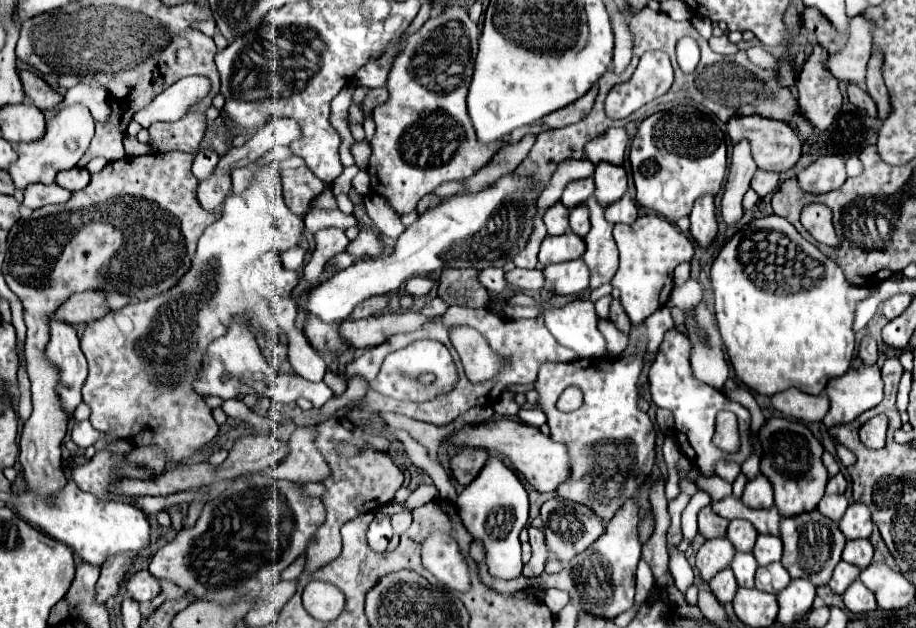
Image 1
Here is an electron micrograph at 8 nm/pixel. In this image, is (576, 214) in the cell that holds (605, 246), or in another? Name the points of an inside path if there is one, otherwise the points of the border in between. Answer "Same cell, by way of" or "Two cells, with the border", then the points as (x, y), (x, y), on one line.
Two cells, with the border (583, 237), (585, 237), (585, 235), (589, 233), (591, 228), (589, 208), (585, 204)

